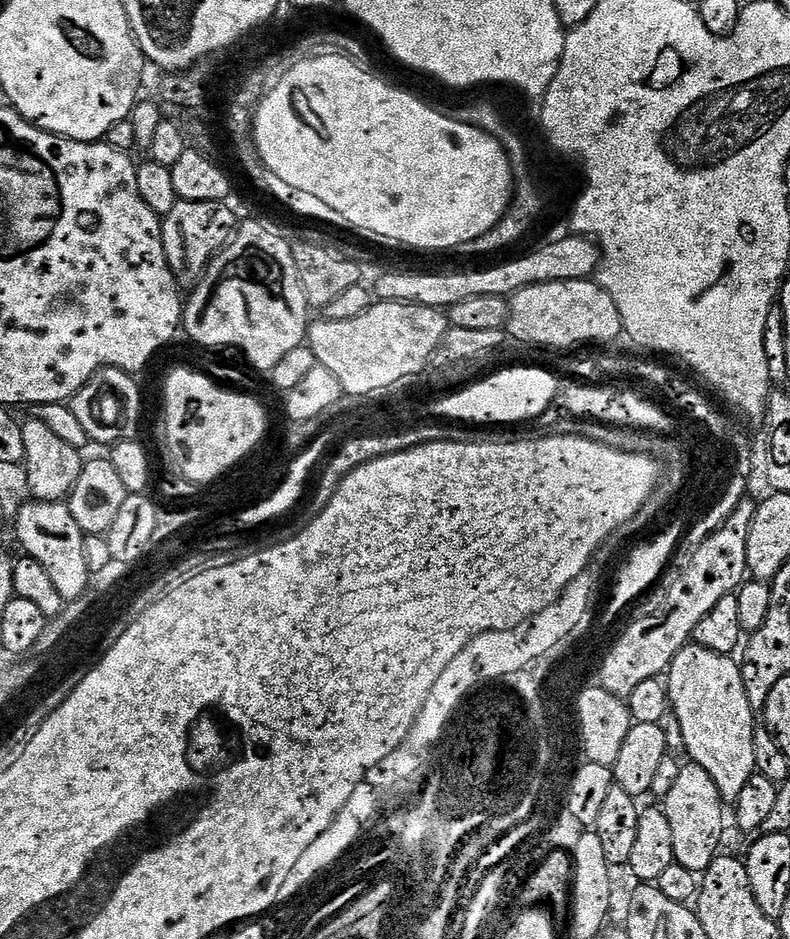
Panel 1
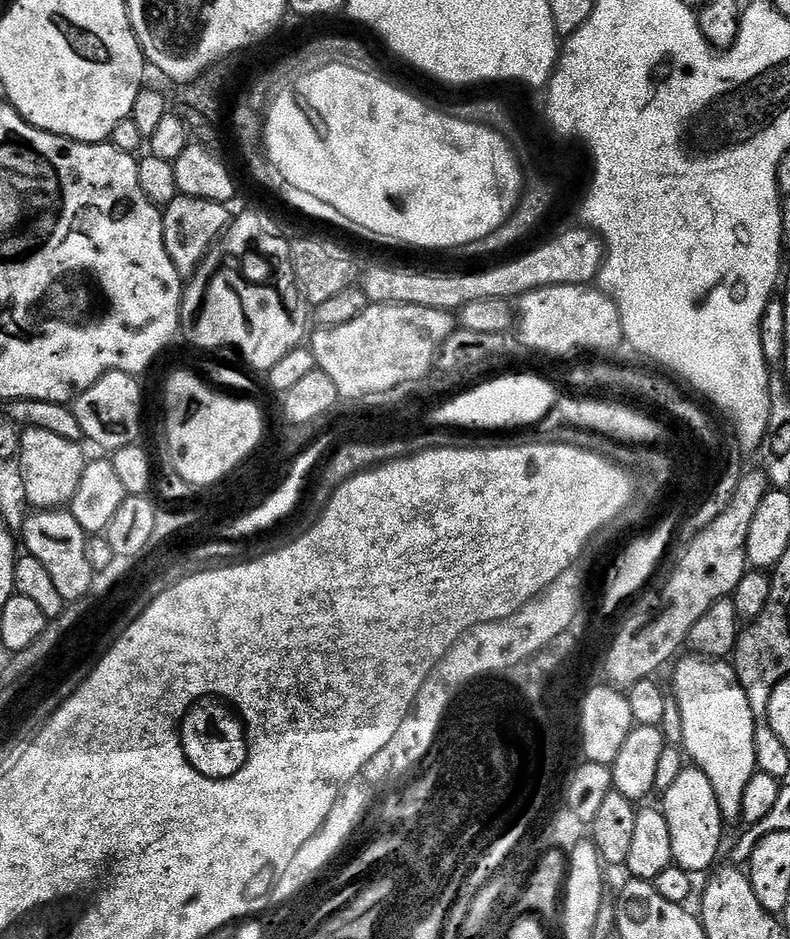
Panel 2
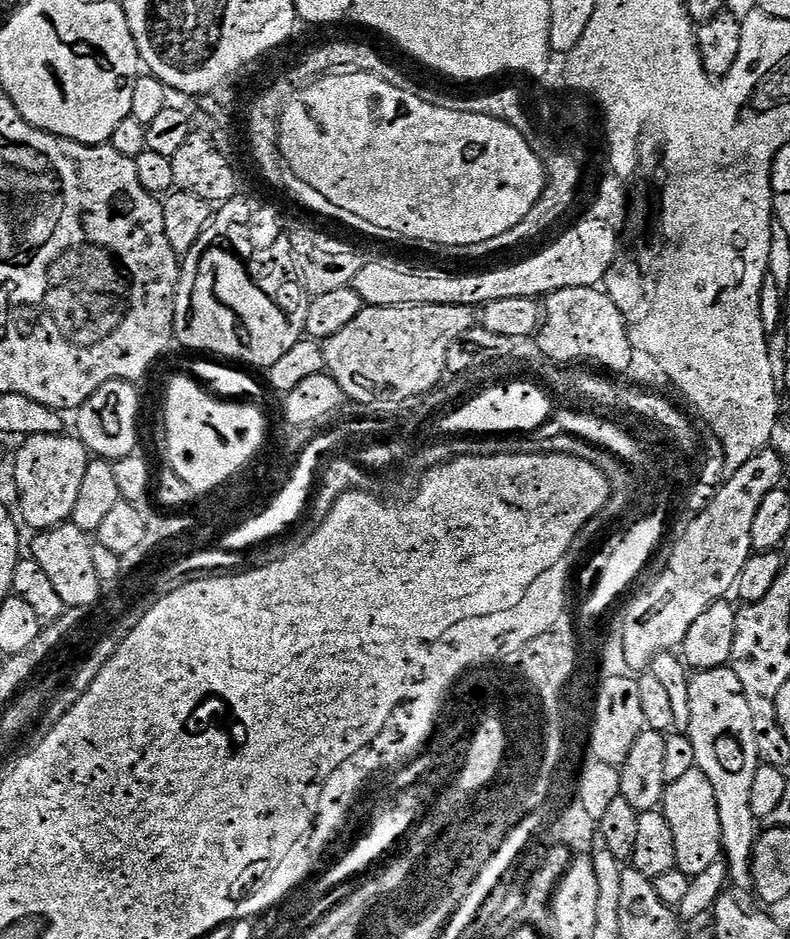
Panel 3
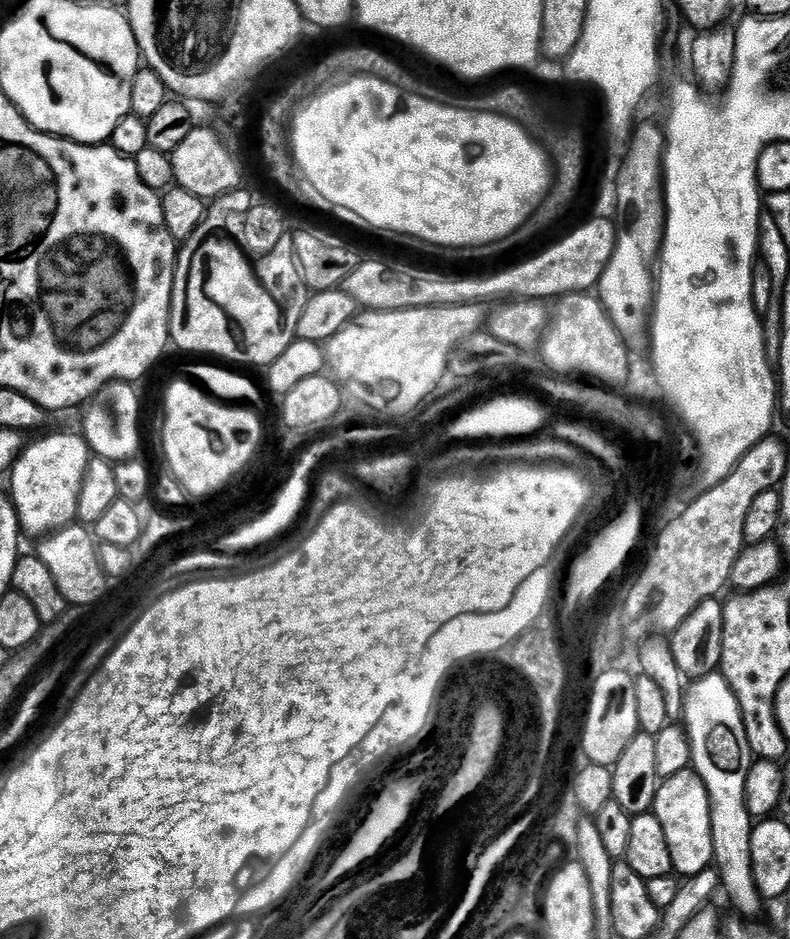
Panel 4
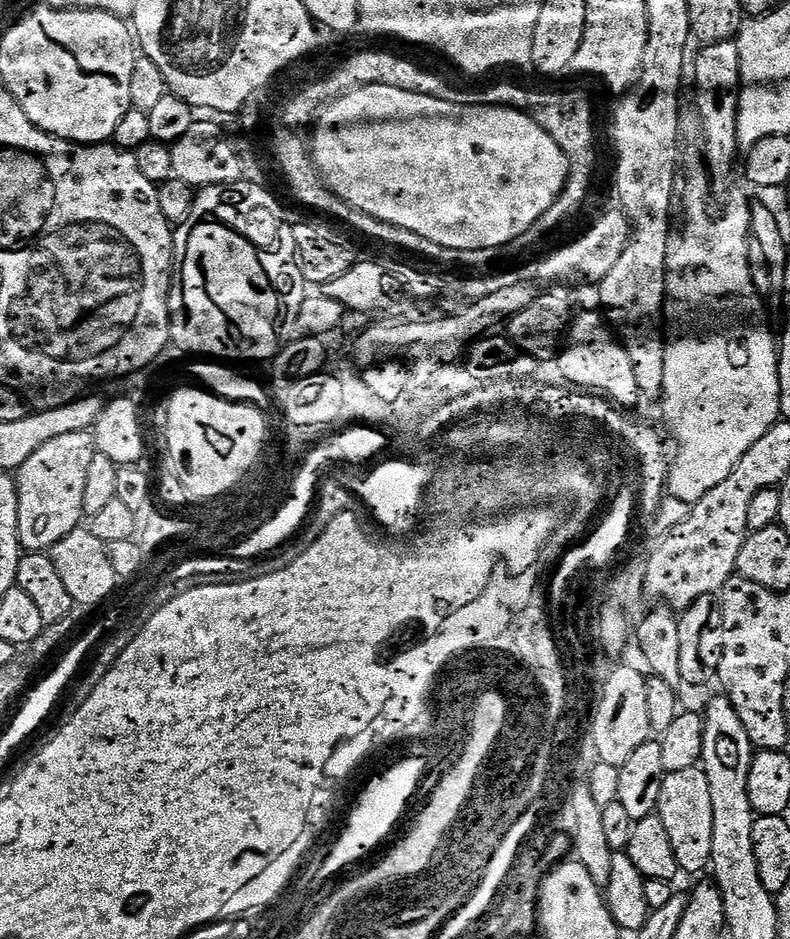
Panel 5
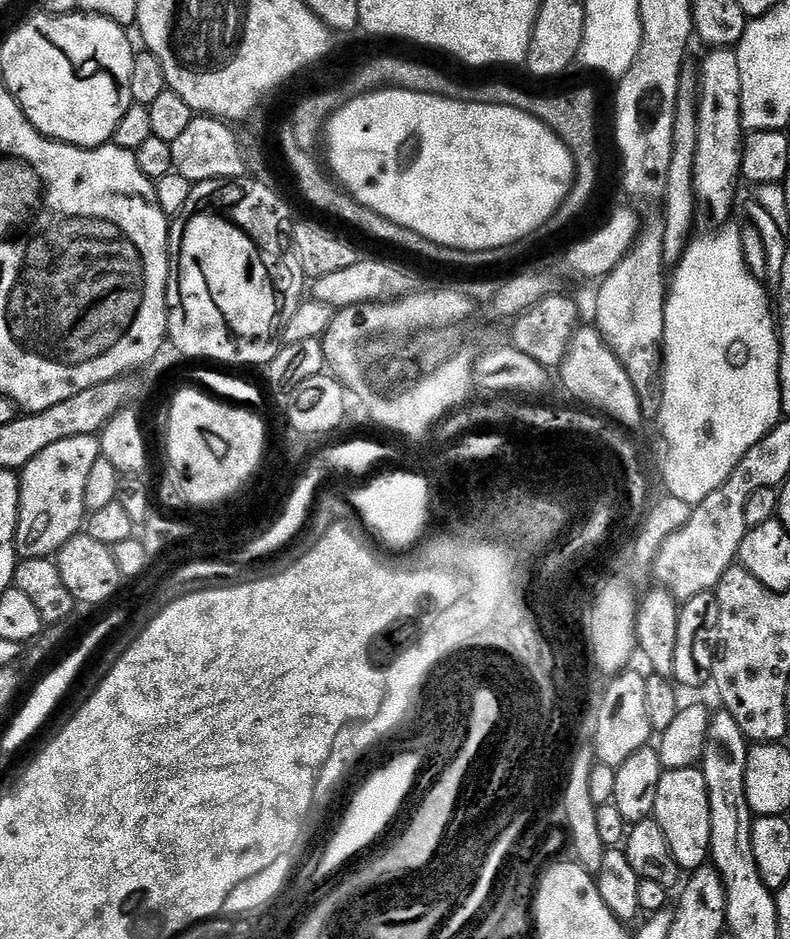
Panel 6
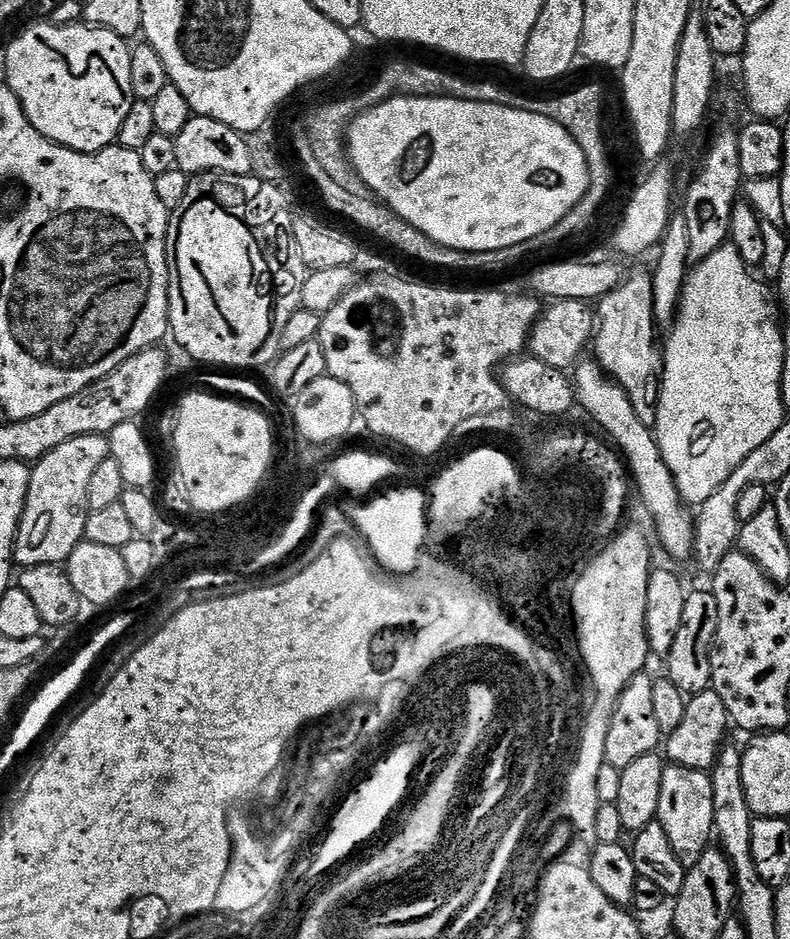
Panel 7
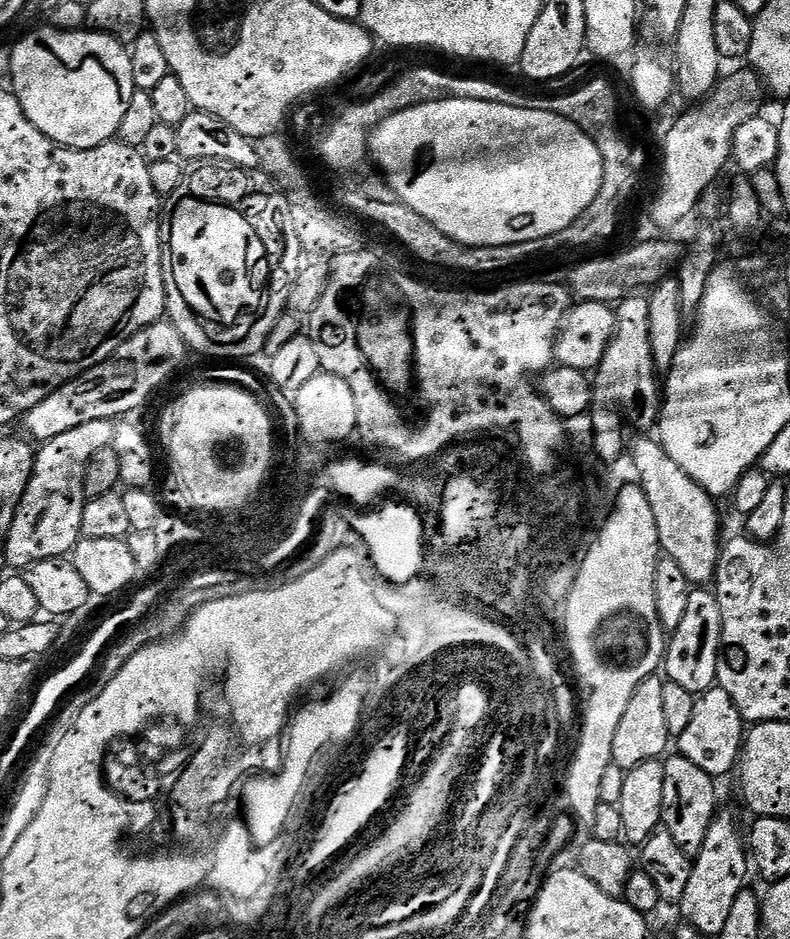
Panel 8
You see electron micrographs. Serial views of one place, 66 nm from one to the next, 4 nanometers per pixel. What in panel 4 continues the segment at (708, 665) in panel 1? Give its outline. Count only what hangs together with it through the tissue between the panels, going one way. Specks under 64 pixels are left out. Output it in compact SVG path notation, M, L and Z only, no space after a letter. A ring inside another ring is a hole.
M719 671L701 676L687 689L682 720L692 743L691 767L704 779L712 807L712 837L714 838L714 868L719 872L719 887L728 900L744 916L760 912L762 897L754 882L750 862L750 838L754 818L748 812L746 778L750 774L754 757L750 742L746 742L746 726L734 698L734 690Z

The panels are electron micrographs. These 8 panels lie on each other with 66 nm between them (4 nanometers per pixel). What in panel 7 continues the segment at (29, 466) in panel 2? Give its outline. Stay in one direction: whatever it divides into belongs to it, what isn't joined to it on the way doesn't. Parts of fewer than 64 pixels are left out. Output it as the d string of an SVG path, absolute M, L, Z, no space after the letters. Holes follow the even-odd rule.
M107 435L76 436L50 450L32 468L30 486L24 503L20 528L16 531L14 560L21 569L43 564L63 565L69 554L84 539L89 514L86 490L90 477L98 470L98 462L109 459L110 440Z

